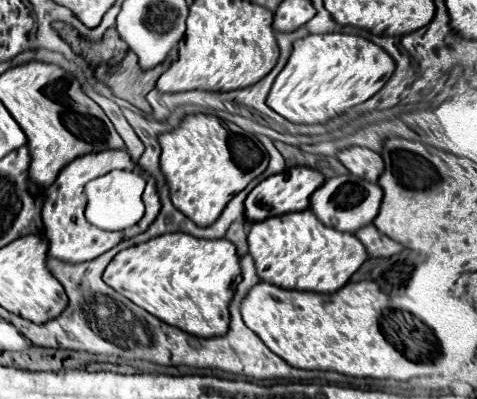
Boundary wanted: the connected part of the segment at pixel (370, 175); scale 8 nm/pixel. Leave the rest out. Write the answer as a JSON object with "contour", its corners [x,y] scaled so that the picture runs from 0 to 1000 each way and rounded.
{"contour":[[[755,366],[713,376],[709,401],[717,406],[717,416],[734,436],[742,436],[751,446],[763,446],[771,456],[788,456],[797,446],[801,426],[805,426],[805,406],[801,406],[797,386],[788,386],[771,371],[755,371]]]}

